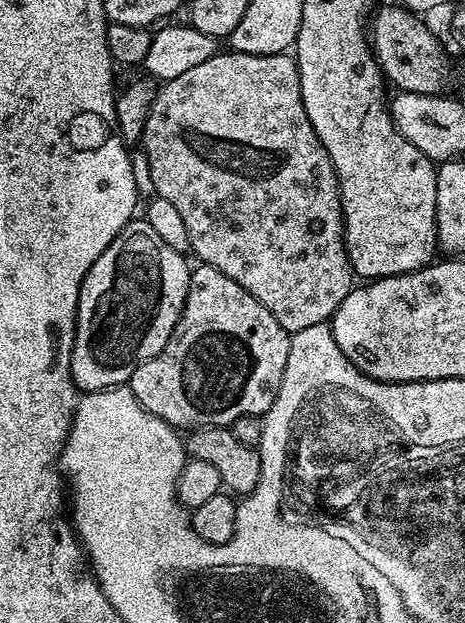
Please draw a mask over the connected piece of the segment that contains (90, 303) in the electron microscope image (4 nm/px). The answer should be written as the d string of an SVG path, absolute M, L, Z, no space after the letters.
M135 217L131 219L128 225L124 225L124 229L120 229L120 233L114 238L112 245L108 245L108 249L104 249L100 253L100 257L96 257L92 269L88 269L88 273L80 285L78 316L76 317L76 329L74 330L74 348L72 349L72 361L70 362L70 375L74 378L75 384L81 390L83 387L83 392L104 391L107 387L120 387L129 384L132 373L140 364L161 353L164 345L168 341L168 337L172 333L172 329L178 324L178 318L181 317L182 310L184 309L184 301L188 293L190 273L192 270L191 264L186 264L186 258L187 256L183 252L172 249L172 245L166 244L152 230L152 225L148 225L145 218L142 217Z

